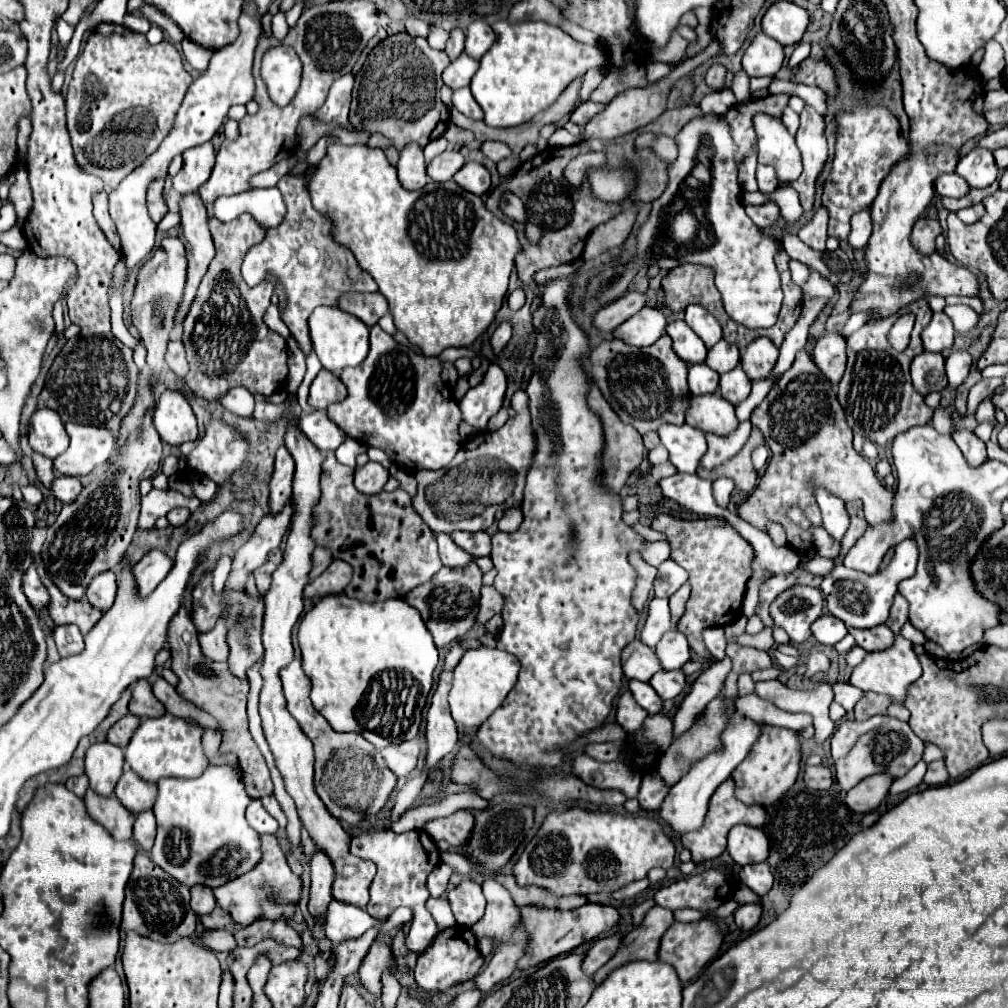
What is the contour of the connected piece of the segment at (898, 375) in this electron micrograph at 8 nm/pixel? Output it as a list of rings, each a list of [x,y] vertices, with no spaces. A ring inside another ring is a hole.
[[[917,300],[905,308],[901,308],[895,316],[889,316],[885,320],[869,322],[857,332],[853,332],[847,338],[847,370],[843,374],[843,380],[839,382],[839,404],[845,410],[845,418],[853,432],[859,432],[861,436],[867,436],[877,446],[887,446],[899,432],[905,432],[913,426],[921,426],[931,420],[933,410],[927,408],[923,402],[923,396],[913,390],[909,366],[911,360],[923,352],[921,344],[921,332],[931,322],[931,308],[925,300]],[[907,312],[915,314],[915,328],[911,334],[911,344],[903,352],[895,352],[889,346],[887,334],[895,320]],[[879,350],[879,360],[877,360]]]

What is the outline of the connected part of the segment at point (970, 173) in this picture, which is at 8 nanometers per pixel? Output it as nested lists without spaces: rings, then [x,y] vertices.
[[[975,148],[967,156],[963,156],[955,168],[955,172],[967,180],[971,188],[985,188],[993,184],[999,176],[999,168],[995,166],[995,158],[989,150]]]

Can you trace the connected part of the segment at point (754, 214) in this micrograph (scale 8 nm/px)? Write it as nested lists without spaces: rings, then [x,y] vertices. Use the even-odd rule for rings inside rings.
[[[765,202],[759,206],[746,205],[745,211],[759,228],[767,228],[779,220],[779,206],[775,202]]]

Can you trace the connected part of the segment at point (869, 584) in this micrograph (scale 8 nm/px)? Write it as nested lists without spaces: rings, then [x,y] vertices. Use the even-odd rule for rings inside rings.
[[[905,540],[895,546],[895,554],[889,560],[885,570],[879,570],[875,574],[857,572],[851,568],[845,568],[843,564],[835,566],[833,572],[829,572],[823,578],[821,592],[827,600],[827,608],[833,616],[845,622],[845,626],[853,628],[873,628],[877,624],[883,624],[889,616],[889,608],[893,604],[893,596],[897,594],[897,584],[909,576],[913,576],[917,564],[917,546],[915,540]],[[867,594],[867,598],[865,598]]]

